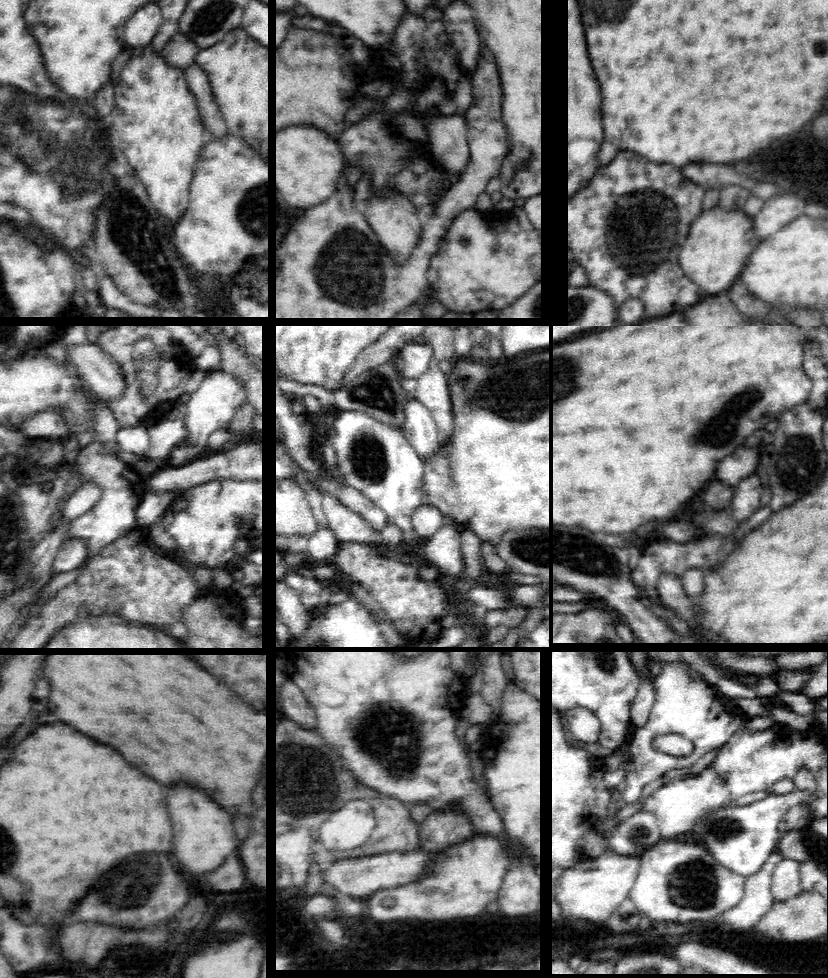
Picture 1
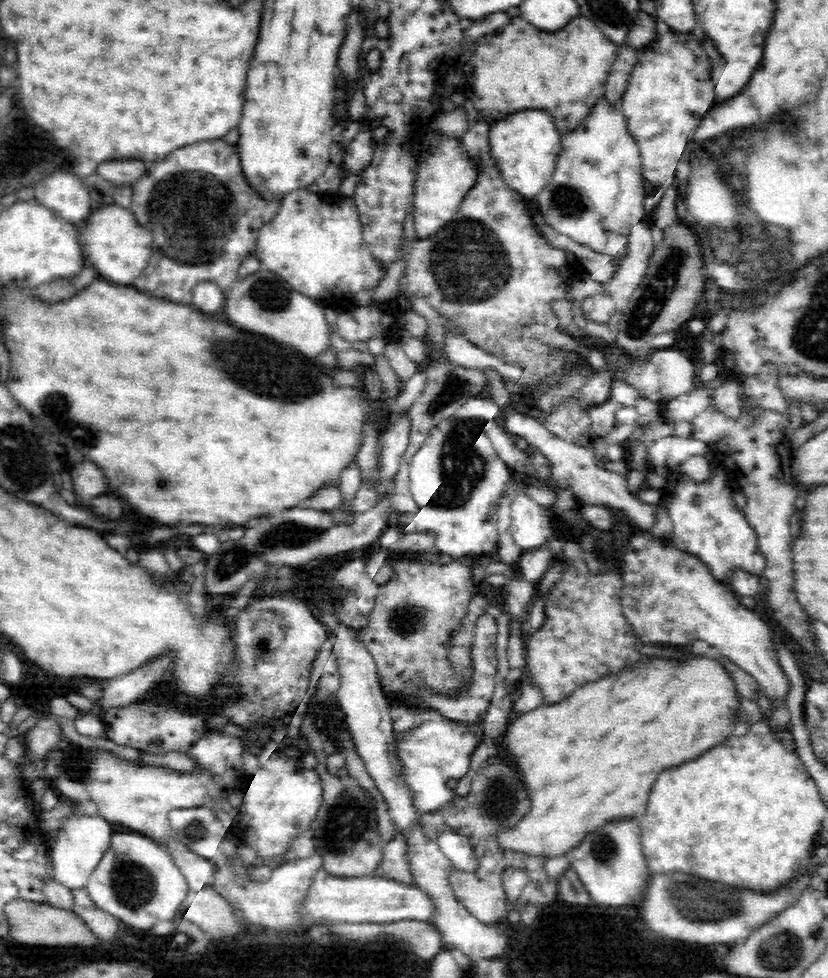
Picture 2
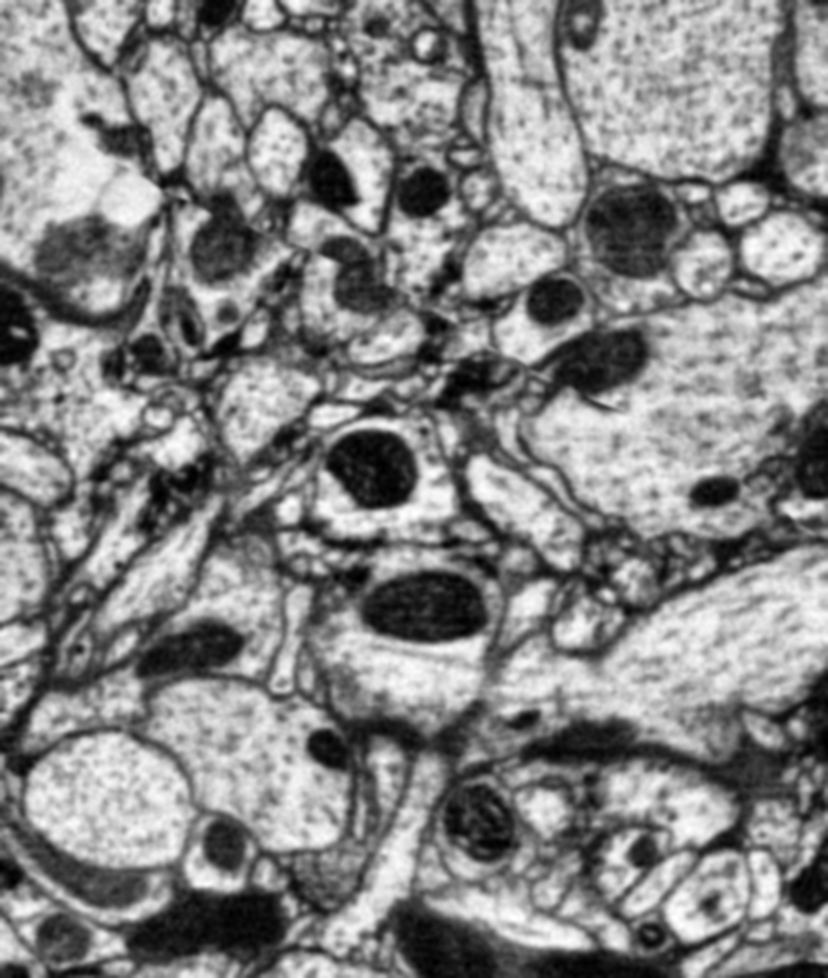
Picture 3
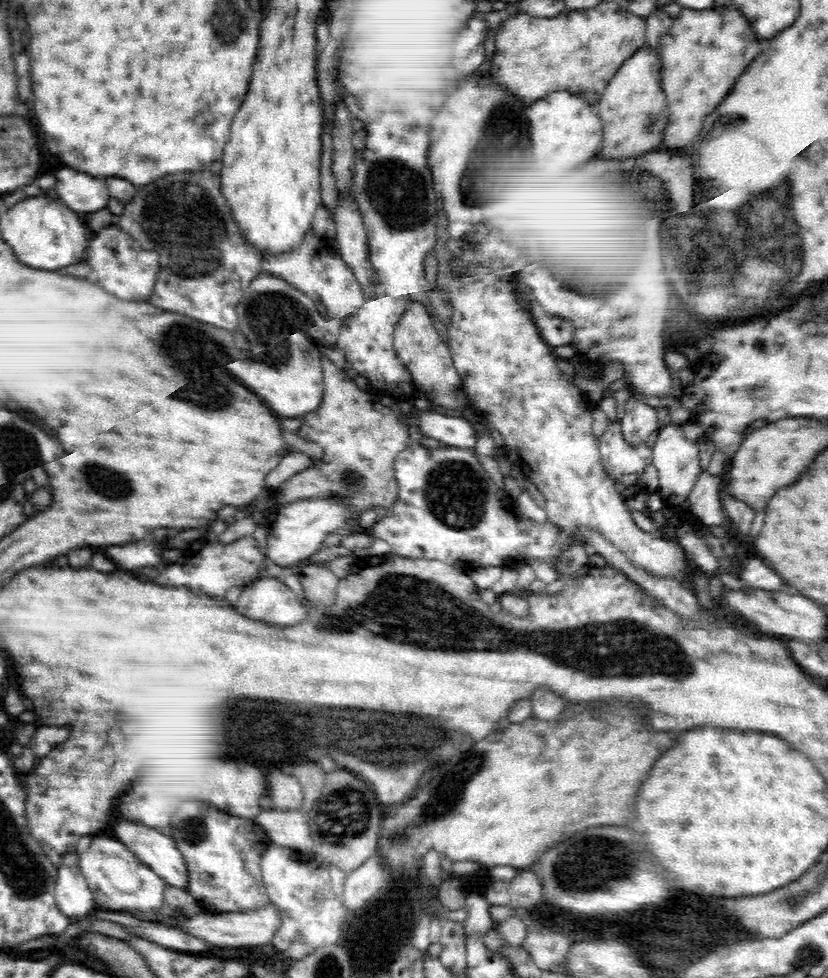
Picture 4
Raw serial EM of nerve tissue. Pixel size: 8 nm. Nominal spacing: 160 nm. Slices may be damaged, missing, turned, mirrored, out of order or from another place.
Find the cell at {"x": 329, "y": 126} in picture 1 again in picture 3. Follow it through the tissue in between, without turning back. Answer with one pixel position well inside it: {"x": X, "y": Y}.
{"x": 251, "y": 70}

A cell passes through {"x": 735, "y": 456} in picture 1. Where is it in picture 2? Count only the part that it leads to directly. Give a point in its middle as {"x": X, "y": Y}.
{"x": 88, "y": 484}

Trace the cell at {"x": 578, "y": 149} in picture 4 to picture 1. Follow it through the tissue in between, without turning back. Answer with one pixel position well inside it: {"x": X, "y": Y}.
{"x": 304, "y": 161}

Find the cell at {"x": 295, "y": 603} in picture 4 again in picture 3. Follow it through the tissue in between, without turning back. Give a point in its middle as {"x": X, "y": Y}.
{"x": 584, "y": 623}

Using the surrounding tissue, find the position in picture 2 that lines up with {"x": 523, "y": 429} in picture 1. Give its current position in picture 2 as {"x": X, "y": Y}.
{"x": 303, "y": 418}

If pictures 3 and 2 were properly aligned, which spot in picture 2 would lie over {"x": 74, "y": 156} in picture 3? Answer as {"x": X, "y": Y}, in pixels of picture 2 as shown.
{"x": 777, "y": 159}

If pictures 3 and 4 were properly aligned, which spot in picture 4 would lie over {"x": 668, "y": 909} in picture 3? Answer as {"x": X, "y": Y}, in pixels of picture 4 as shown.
{"x": 165, "y": 894}

